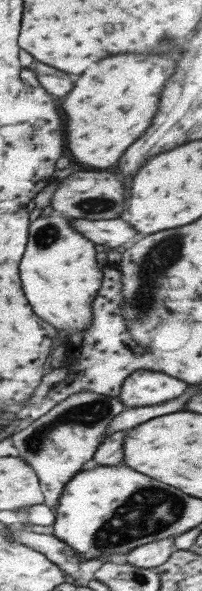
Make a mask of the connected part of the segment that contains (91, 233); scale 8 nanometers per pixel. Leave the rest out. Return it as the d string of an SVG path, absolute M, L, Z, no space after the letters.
M70 219L68 225L78 231L82 237L92 241L94 245L104 245L108 249L116 249L118 245L132 245L136 241L136 233L128 227L122 219L110 221L74 221Z

